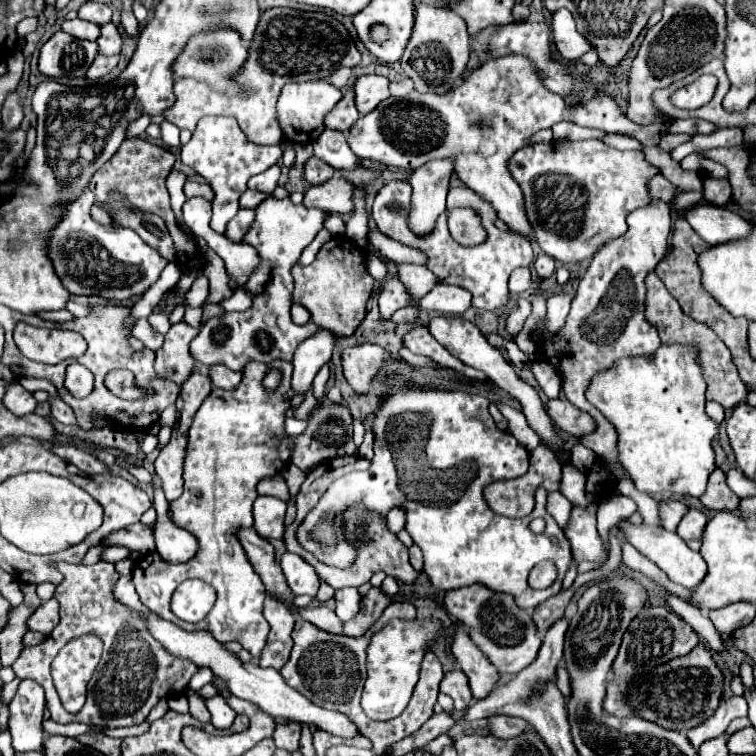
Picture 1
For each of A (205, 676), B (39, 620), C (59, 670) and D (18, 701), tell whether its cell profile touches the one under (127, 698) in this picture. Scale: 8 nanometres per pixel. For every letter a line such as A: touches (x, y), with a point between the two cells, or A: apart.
A: touches (191, 677)
B: touches (58, 616)
C: touches (55, 657)
D: touches (40, 686)

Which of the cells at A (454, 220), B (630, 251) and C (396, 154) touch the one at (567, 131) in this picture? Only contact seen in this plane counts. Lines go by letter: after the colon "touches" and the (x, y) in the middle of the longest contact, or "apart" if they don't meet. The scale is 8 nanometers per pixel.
A: apart
B: apart
C: touches (579, 125)

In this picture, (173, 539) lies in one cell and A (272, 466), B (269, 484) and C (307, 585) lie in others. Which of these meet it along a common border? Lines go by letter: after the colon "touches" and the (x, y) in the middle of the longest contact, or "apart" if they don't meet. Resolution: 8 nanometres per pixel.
A: touches (188, 532)
B: apart
C: apart

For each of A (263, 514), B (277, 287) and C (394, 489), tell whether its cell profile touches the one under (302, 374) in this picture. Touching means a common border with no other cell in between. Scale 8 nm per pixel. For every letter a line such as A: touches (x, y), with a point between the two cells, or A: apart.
A: apart
B: touches (300, 343)
C: apart

